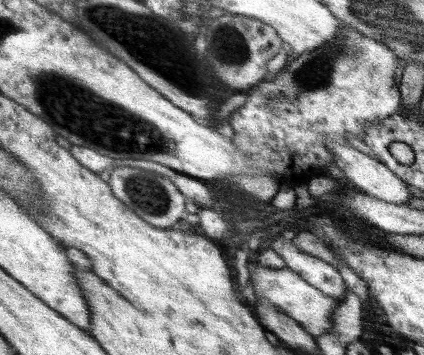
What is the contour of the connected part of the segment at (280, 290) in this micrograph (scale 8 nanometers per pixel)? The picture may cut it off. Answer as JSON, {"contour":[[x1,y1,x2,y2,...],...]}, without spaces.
{"contour":[[259,264,257,268,250,271,249,282,254,285,256,297,274,303,280,311,285,312,293,320,297,320,310,335,317,338,320,335,328,334,333,329,333,315,342,301,325,295,320,289,313,287,309,281,302,279,298,272,288,268,270,269]]}

